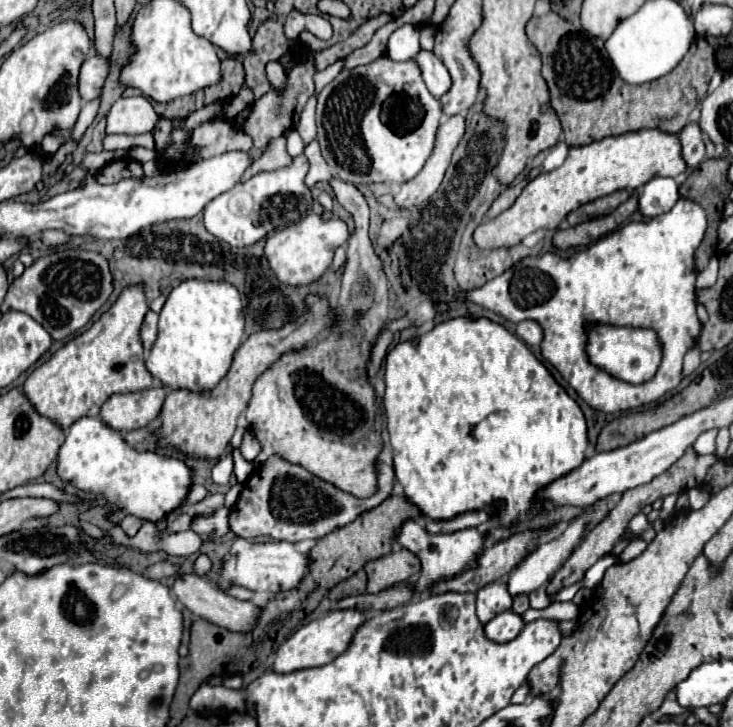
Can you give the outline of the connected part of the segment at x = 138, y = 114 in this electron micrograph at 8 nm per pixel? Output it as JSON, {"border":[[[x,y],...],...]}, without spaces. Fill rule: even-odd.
{"border":[[[145,96],[119,98],[107,116],[107,134],[145,134],[153,132],[161,116]]]}

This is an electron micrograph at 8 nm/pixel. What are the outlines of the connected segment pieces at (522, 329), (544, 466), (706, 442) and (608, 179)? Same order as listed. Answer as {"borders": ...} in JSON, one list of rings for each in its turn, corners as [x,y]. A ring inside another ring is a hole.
{"borders":[[[[523,320],[517,324],[517,336],[523,338],[529,346],[539,346],[543,342],[543,328],[533,320]]],[[[453,318],[443,324],[437,324],[431,332],[423,334],[421,338],[413,342],[403,342],[391,348],[385,360],[385,410],[387,410],[387,430],[393,446],[393,468],[395,478],[405,490],[405,498],[415,504],[423,516],[431,520],[451,520],[463,512],[475,512],[486,510],[491,516],[494,508],[494,521],[501,522],[505,526],[517,524],[521,516],[531,512],[531,498],[535,498],[535,490],[539,486],[547,486],[547,482],[555,482],[555,478],[561,478],[563,474],[569,474],[571,470],[579,468],[585,460],[585,450],[589,446],[587,438],[587,422],[579,408],[579,404],[555,382],[551,372],[539,362],[527,344],[507,332],[501,324],[495,324],[487,318],[479,320],[467,320],[467,318]],[[501,506],[501,514],[495,511]]],[[[707,430],[703,432],[697,440],[695,440],[695,452],[697,454],[713,454],[715,452],[715,436],[717,436],[717,430]]],[[[661,130],[627,132],[621,136],[603,138],[589,146],[571,148],[561,168],[533,178],[509,210],[501,212],[489,222],[481,222],[475,228],[473,240],[479,250],[511,248],[535,230],[557,230],[557,226],[567,218],[569,212],[577,210],[587,202],[607,196],[615,190],[637,190],[655,176],[675,178],[679,174],[685,174],[685,170],[687,166],[681,158],[679,138]]]]}

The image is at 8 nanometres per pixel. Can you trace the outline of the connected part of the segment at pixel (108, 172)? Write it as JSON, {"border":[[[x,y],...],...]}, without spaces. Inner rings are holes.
{"border":[[[131,158],[113,160],[103,170],[99,170],[95,176],[99,184],[113,184],[113,182],[119,182],[121,178],[143,178],[141,164]]]}

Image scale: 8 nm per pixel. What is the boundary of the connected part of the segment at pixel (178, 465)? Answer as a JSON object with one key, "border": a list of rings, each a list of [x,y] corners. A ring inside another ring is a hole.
{"border":[[[79,418],[69,430],[65,444],[59,450],[59,476],[67,482],[73,482],[83,492],[103,494],[109,502],[117,504],[121,510],[111,516],[115,522],[121,522],[127,514],[137,518],[145,518],[149,522],[165,520],[189,494],[191,488],[191,472],[185,462],[169,456],[159,456],[155,452],[135,452],[125,442],[123,436],[101,422],[101,418]]]}

